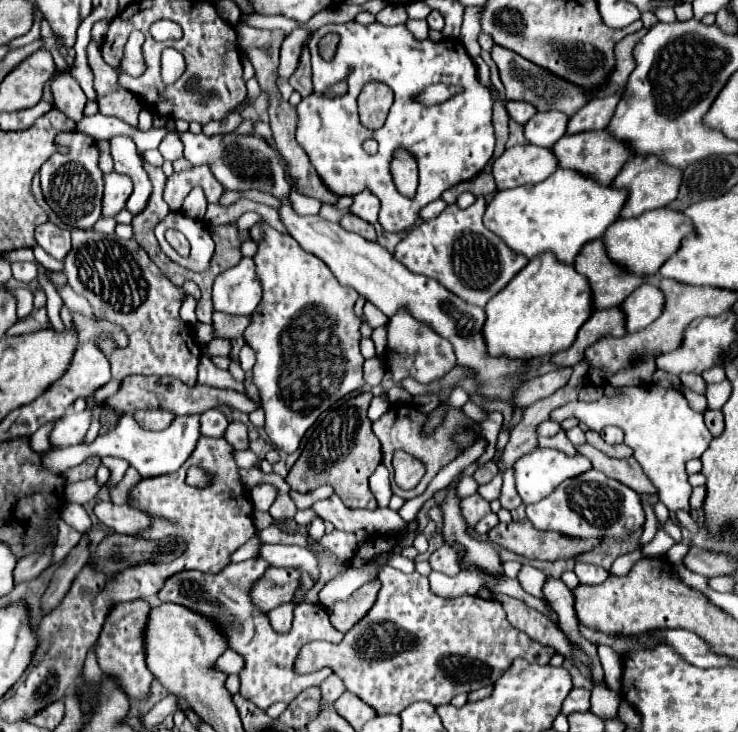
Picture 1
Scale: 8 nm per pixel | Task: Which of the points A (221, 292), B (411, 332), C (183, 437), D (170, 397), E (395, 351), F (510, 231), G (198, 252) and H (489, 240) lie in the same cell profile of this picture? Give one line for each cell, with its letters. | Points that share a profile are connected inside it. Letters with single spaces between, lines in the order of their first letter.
A
B E
C
D
F
G
H

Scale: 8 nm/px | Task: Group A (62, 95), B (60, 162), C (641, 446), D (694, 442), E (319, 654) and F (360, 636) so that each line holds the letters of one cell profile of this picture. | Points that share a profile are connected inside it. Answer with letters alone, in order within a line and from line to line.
A
B
C D
E F

